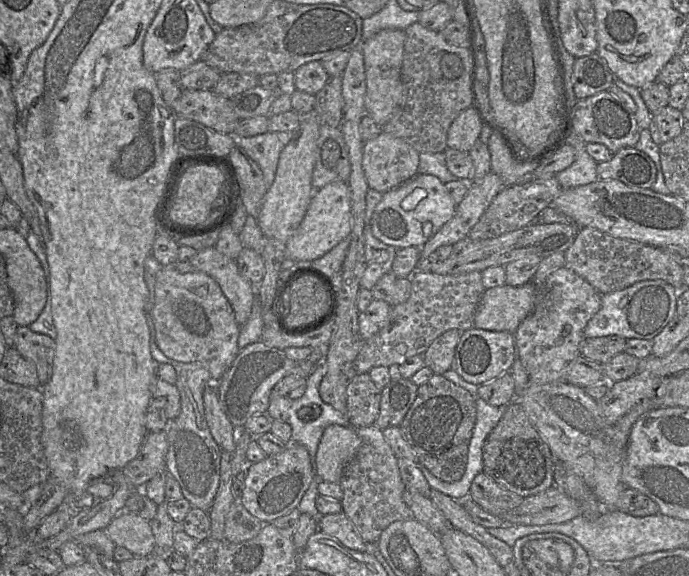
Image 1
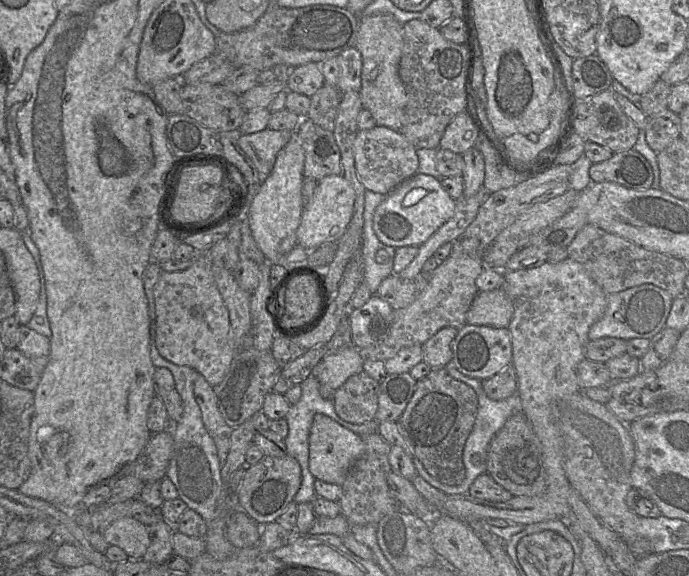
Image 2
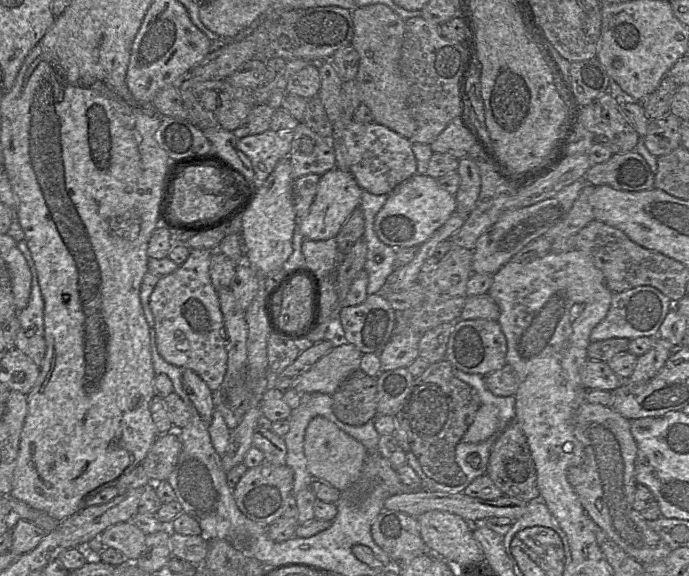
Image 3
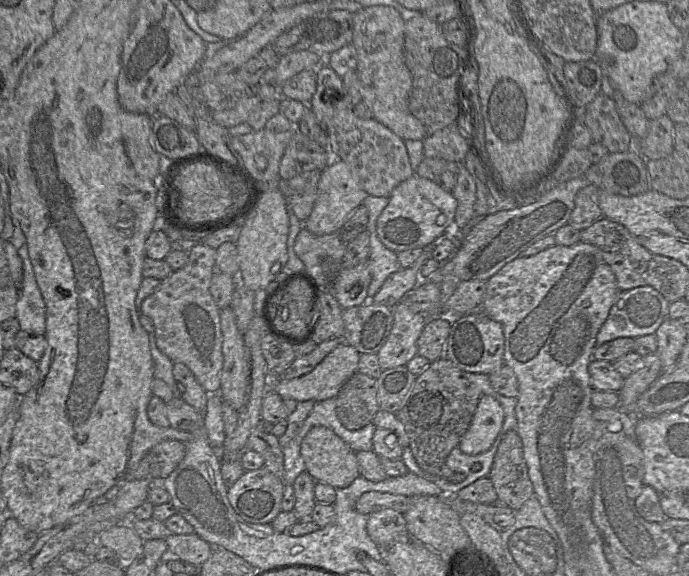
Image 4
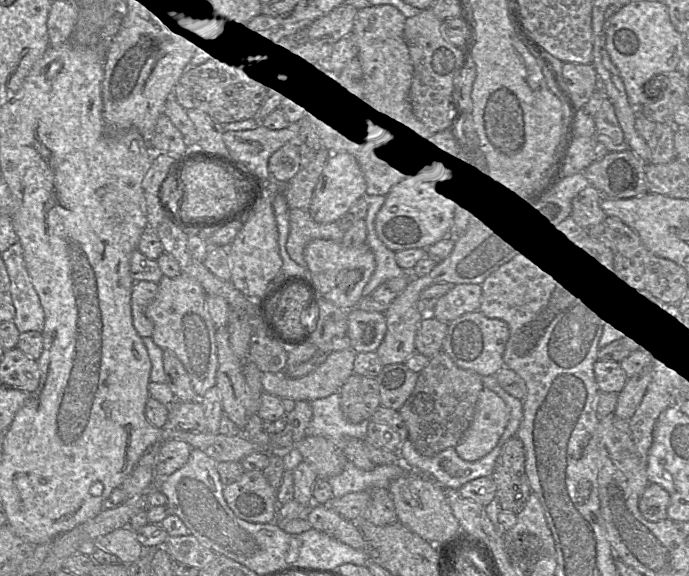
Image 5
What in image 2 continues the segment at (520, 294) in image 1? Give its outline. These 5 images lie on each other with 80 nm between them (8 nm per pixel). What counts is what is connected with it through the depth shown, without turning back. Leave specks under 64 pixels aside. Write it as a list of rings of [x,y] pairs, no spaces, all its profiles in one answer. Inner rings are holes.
[[[501,288],[478,292],[466,315],[466,323],[508,328],[514,313],[511,299]]]

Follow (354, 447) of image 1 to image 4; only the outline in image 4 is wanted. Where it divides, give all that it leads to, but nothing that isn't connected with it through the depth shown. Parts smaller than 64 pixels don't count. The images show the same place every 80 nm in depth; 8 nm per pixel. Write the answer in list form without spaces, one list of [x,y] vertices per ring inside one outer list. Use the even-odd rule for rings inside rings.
[[[314,426],[308,431],[300,453],[306,471],[316,482],[345,488],[360,475],[356,452],[325,426]]]

